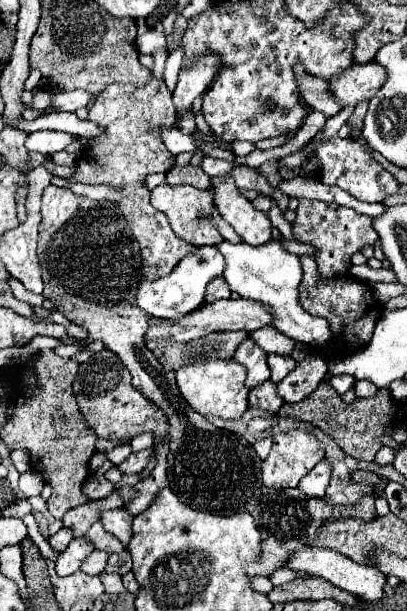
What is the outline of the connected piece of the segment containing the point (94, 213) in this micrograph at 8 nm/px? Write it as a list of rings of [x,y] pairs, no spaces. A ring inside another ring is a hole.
[[[49,185],[43,191],[43,207],[41,207],[41,225],[39,225],[39,261],[41,261],[41,269],[43,269],[43,297],[55,303],[55,309],[65,315],[67,321],[87,329],[87,337],[93,341],[103,341],[105,349],[113,351],[121,363],[129,369],[131,373],[131,383],[133,387],[145,395],[151,403],[155,403],[163,415],[169,421],[169,455],[167,455],[167,479],[169,479],[169,487],[179,495],[179,499],[183,499],[183,503],[187,503],[191,509],[197,511],[207,511],[207,513],[239,513],[239,511],[247,511],[255,517],[257,527],[261,531],[261,539],[263,539],[263,555],[259,561],[247,565],[247,573],[251,577],[255,575],[263,575],[263,577],[271,577],[277,569],[283,567],[283,563],[287,563],[293,553],[311,547],[307,539],[315,539],[317,531],[321,529],[323,523],[327,523],[329,519],[347,519],[347,517],[357,517],[363,521],[373,521],[377,519],[377,511],[375,511],[375,503],[373,497],[363,499],[363,503],[359,503],[359,507],[327,507],[323,499],[307,499],[307,495],[295,493],[293,491],[281,491],[281,489],[265,489],[261,475],[259,475],[259,467],[261,467],[261,459],[255,459],[255,449],[243,439],[237,437],[233,433],[217,429],[213,423],[209,423],[203,415],[199,415],[197,411],[191,411],[191,407],[187,407],[187,401],[179,395],[177,387],[175,387],[175,373],[165,371],[163,365],[157,363],[157,359],[151,355],[151,351],[145,347],[145,331],[147,331],[147,323],[151,321],[147,313],[139,311],[139,307],[131,307],[131,299],[141,283],[141,255],[139,255],[139,243],[133,239],[131,231],[127,229],[127,221],[123,219],[123,215],[119,215],[119,211],[115,211],[115,205],[111,205],[109,201],[91,201],[91,199],[83,199],[73,195],[69,189],[65,187],[55,187]]]

